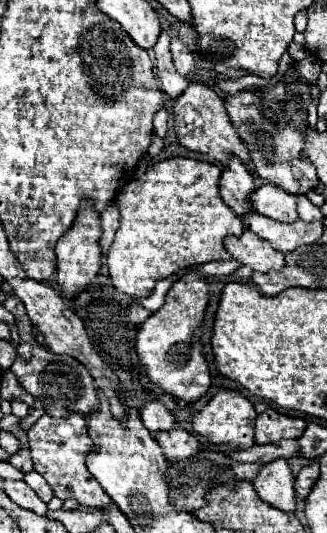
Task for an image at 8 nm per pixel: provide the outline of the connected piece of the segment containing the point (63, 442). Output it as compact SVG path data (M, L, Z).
M73 412L67 418L51 418L45 414L29 428L27 434L29 434L35 472L39 472L49 482L57 498L61 500L75 498L81 506L93 506L93 508L105 508L111 504L111 498L97 484L97 480L89 476L89 470L85 466L85 456L91 452L91 440L87 436L85 416Z

